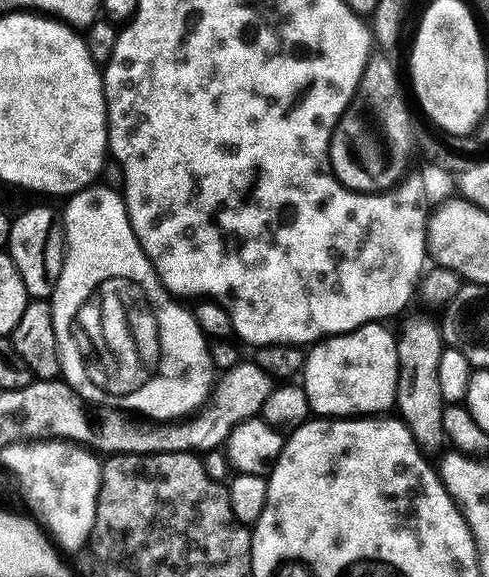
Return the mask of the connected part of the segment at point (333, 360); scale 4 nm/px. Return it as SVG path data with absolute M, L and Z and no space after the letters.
M367 322L345 334L333 334L307 351L302 385L313 415L325 418L380 416L395 407L398 388L397 335L393 331L391 334L386 327L384 322Z

